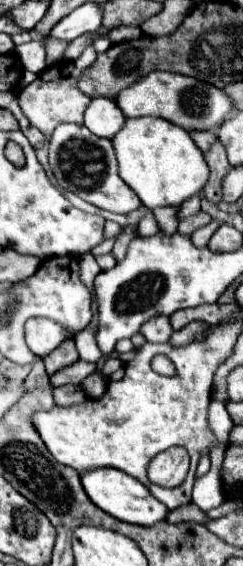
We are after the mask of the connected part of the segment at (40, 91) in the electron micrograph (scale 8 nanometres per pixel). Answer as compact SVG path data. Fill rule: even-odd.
M88 45L86 51L76 61L60 61L52 67L46 67L30 85L26 85L18 93L18 103L22 113L30 119L30 123L44 133L46 139L50 139L50 133L60 123L84 123L84 111L86 105L90 105L90 97L78 89L78 77L96 61L96 51ZM56 73L56 75L52 75Z

